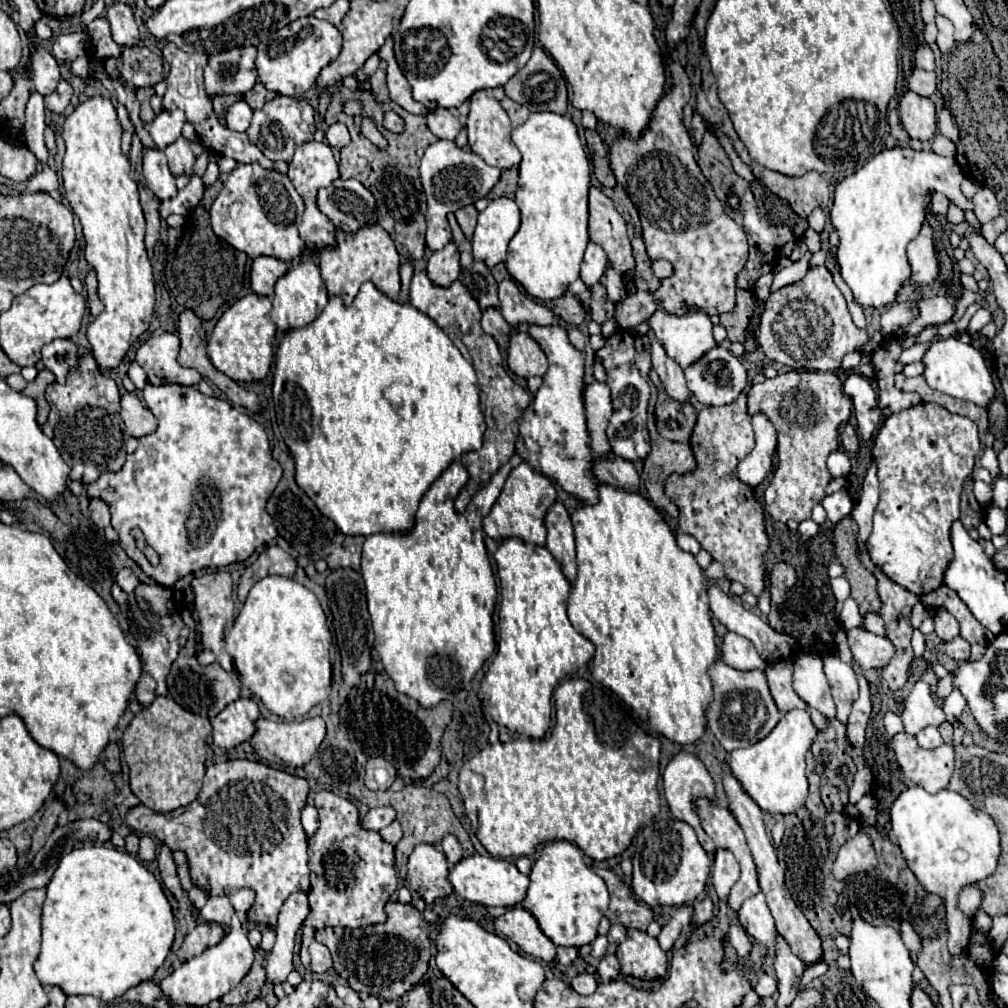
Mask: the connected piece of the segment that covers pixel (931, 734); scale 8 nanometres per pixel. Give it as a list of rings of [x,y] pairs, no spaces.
[[[927,726],[917,734],[917,742],[921,748],[931,750],[931,748],[939,748],[943,744],[943,738],[935,726]]]

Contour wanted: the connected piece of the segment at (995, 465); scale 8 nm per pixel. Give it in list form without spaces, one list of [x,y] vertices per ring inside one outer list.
[[[987,447],[984,450],[984,453],[981,457],[981,465],[988,469],[991,473],[991,476],[996,479],[999,475],[999,463],[997,455],[992,447]]]

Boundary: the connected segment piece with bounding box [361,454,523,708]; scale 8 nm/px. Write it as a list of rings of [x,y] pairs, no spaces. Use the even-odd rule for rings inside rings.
[[[519,454],[513,456],[513,464],[507,462],[491,482],[473,498],[471,510],[457,514],[453,500],[467,482],[467,470],[461,462],[453,462],[427,490],[421,506],[415,514],[415,526],[407,534],[373,534],[363,544],[361,574],[365,580],[369,614],[375,630],[375,650],[385,666],[385,672],[395,682],[395,688],[409,698],[415,698],[419,706],[437,706],[441,700],[449,700],[465,684],[469,684],[475,672],[495,652],[493,612],[497,601],[497,584],[487,548],[483,542],[481,520],[489,514],[491,506],[501,494],[507,474],[521,464]]]

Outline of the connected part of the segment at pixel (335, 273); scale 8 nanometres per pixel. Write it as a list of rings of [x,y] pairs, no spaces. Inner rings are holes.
[[[365,226],[357,234],[345,234],[337,230],[337,246],[325,248],[319,254],[319,270],[321,278],[327,286],[329,296],[341,296],[343,304],[349,306],[353,298],[359,292],[359,286],[363,282],[373,282],[383,294],[387,294],[391,300],[397,300],[399,296],[399,254],[395,250],[395,244],[391,236],[379,226]]]

